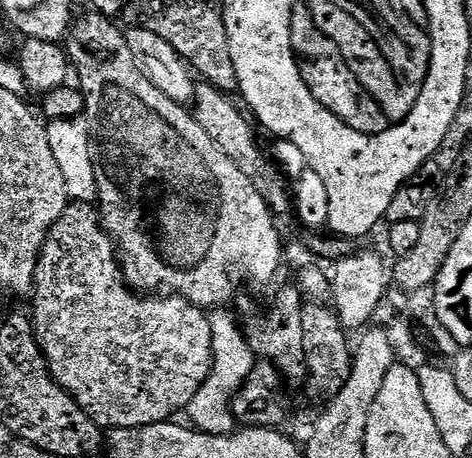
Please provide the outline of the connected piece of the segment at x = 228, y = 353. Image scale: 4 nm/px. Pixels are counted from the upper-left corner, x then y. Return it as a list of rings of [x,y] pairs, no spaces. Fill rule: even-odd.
[[[215,306],[207,314],[209,326],[212,327],[213,362],[204,383],[186,408],[189,422],[202,433],[229,434],[235,430],[233,396],[250,377],[252,367],[258,360],[246,341],[245,332],[239,324],[236,325],[236,319],[230,311],[227,306]]]

